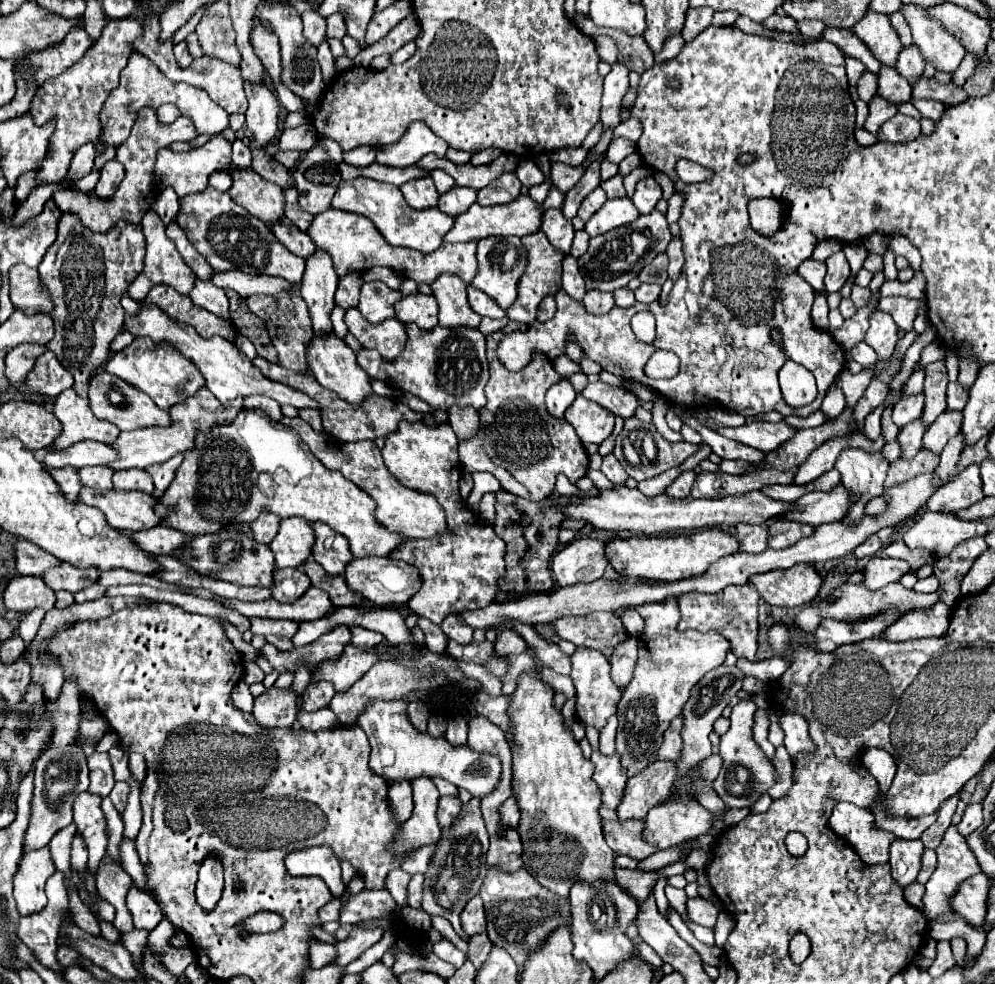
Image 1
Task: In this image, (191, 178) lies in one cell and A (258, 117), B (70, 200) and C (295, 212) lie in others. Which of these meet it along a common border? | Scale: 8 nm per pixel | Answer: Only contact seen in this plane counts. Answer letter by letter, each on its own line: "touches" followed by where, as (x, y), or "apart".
A: apart
B: touches (154, 167)
C: apart

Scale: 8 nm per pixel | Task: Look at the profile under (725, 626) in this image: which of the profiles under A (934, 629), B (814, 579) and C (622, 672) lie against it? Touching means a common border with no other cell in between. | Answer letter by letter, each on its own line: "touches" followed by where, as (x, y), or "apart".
A: apart
B: touches (756, 589)
C: apart

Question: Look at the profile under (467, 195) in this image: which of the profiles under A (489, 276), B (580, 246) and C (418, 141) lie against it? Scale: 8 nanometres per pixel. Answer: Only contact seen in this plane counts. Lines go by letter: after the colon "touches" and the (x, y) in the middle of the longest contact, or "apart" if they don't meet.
A: apart
B: apart
C: apart

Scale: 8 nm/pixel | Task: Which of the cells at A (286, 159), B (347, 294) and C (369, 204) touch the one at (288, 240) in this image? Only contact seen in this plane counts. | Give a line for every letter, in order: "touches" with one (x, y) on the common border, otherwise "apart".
A: apart
B: apart
C: apart

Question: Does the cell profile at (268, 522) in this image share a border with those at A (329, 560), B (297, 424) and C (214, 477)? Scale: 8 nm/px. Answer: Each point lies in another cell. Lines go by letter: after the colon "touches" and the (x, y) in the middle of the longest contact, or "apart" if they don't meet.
A: apart
B: apart
C: touches (268, 511)

